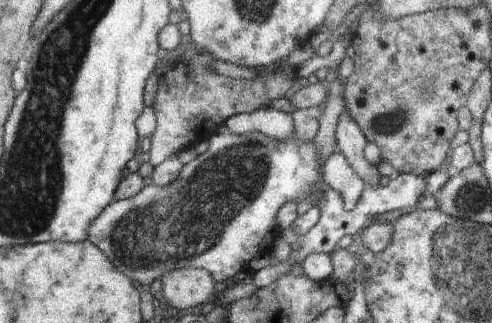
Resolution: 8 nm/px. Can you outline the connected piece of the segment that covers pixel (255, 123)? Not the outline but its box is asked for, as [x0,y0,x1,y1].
[225,107,295,142]

